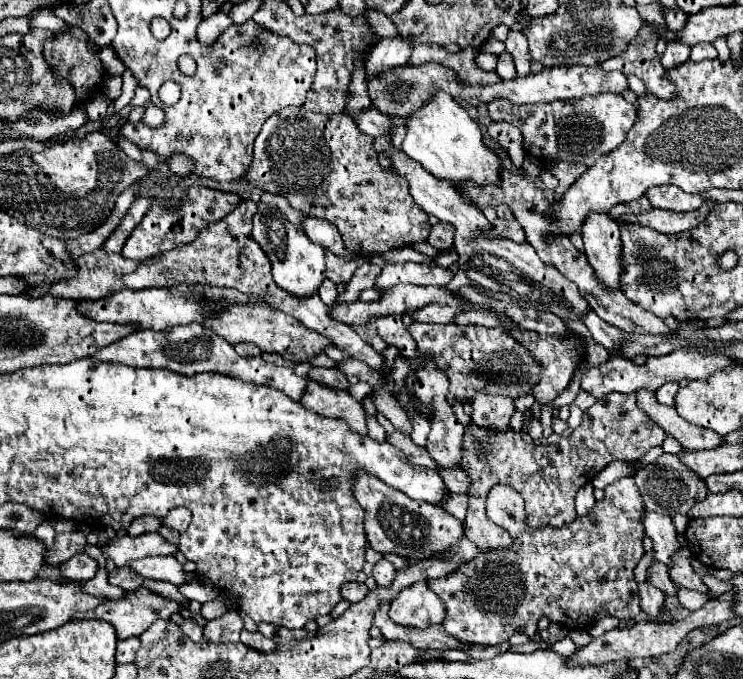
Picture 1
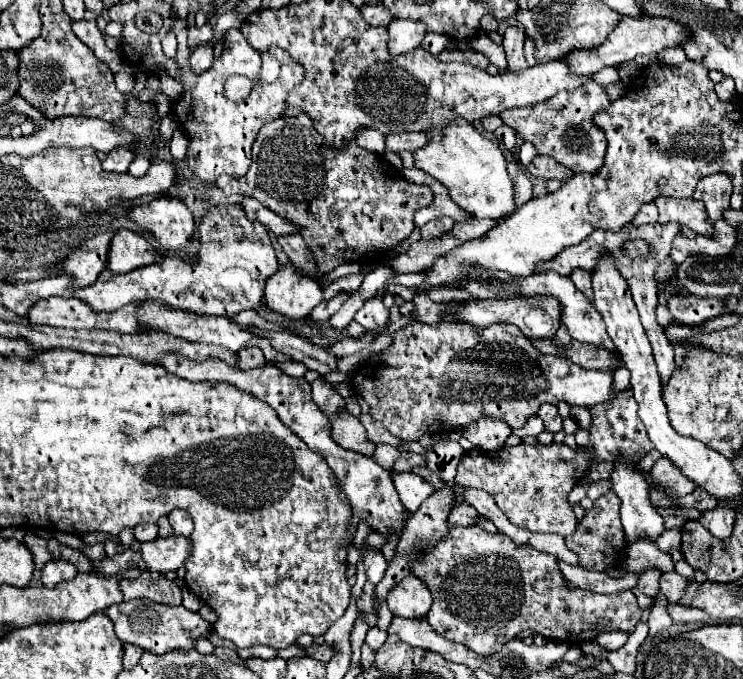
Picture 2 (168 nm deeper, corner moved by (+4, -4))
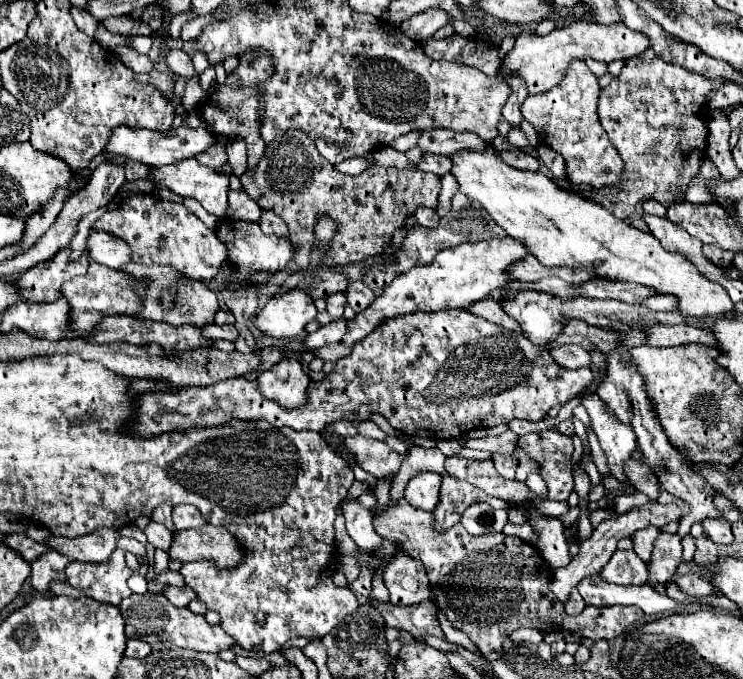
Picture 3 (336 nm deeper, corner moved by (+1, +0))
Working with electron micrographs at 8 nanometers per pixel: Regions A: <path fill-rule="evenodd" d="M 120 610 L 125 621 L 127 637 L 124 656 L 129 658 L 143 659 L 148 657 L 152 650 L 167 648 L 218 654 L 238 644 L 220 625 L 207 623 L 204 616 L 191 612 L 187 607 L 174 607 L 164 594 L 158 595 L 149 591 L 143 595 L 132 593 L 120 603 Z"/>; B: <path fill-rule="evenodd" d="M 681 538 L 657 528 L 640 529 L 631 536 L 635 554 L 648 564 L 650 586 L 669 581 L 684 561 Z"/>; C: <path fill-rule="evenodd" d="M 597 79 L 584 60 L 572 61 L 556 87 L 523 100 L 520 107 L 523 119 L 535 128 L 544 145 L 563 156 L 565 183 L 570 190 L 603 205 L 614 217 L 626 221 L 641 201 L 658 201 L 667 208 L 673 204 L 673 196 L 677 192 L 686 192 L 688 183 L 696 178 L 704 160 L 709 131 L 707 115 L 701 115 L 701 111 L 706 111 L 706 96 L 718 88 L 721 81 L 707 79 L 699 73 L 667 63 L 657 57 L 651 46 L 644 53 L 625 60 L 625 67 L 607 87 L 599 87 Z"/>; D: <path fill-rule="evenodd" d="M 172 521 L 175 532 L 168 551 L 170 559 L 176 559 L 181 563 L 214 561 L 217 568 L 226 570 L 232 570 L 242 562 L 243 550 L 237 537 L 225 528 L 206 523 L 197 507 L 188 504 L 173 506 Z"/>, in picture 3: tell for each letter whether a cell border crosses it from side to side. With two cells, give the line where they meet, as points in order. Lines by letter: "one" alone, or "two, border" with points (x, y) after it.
A: two, border (127, 638), (134, 637), (145, 640), (152, 649)
B: two, border (660, 531), (653, 542), (649, 563)
C: two, border (602, 88), (596, 113), (623, 163), (622, 172), (613, 184), (597, 191), (569, 186)
D: two, border (205, 524), (190, 528), (175, 531)

